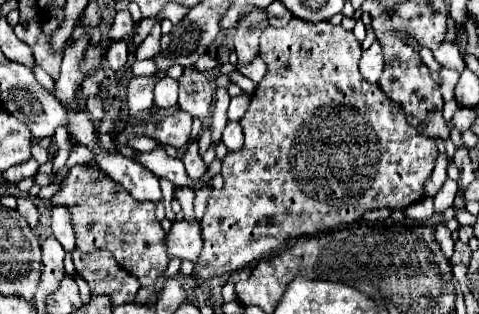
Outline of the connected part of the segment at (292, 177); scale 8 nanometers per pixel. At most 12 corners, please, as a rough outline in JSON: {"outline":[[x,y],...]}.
{"outline":[[292,18],[200,220],[196,276],[424,198],[432,138]]}

